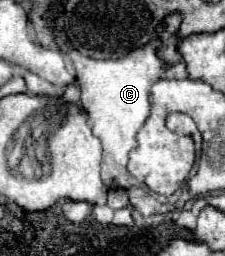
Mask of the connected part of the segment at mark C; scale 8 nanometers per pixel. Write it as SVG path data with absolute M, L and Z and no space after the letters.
M154 39L148 45L128 53L122 59L108 59L96 61L88 59L80 53L72 51L72 59L78 71L78 85L82 89L82 107L90 119L94 135L102 141L104 159L102 159L102 181L108 189L130 189L138 185L138 181L128 173L128 153L138 145L136 133L144 127L146 119L150 117L150 87L158 79L188 79L186 65L178 63L172 67L164 67L156 51L160 49L160 41Z

